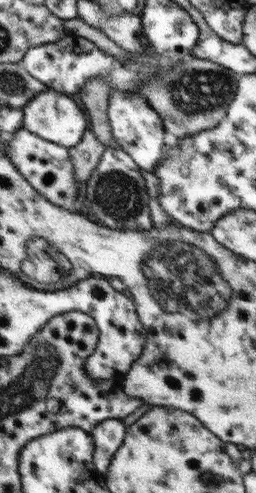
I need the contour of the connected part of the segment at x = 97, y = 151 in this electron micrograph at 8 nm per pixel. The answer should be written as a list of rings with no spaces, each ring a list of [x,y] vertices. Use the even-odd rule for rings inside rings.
[[[92,130],[86,131],[81,141],[76,146],[69,148],[70,156],[74,163],[74,175],[77,176],[77,185],[83,190],[83,186],[90,179],[92,171],[96,169],[104,147]]]

